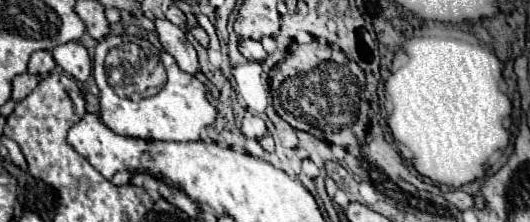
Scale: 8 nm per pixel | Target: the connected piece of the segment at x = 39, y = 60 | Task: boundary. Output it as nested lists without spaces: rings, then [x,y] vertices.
[[[44,50],[34,52],[32,58],[30,58],[30,62],[28,62],[28,74],[46,76],[46,74],[50,74],[54,68],[56,68],[56,62],[54,62],[52,54],[50,54],[50,52],[44,52]]]

